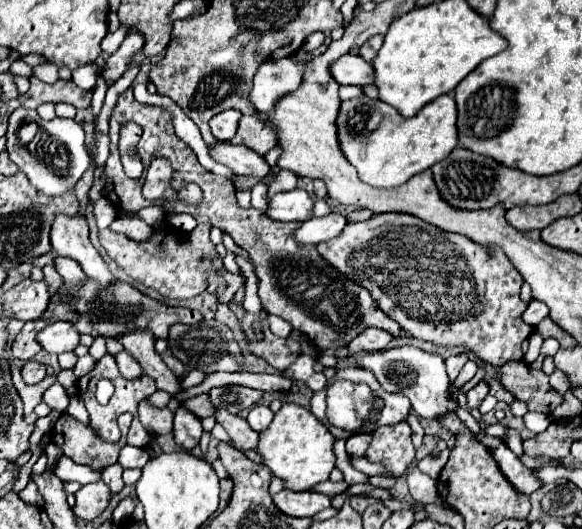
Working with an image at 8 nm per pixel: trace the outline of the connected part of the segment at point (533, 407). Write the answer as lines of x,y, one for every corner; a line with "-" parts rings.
522,361
504,363
498,377
518,401
528,405
528,411
552,413
554,407
564,401
564,397
550,387
548,375
544,371
536,371

